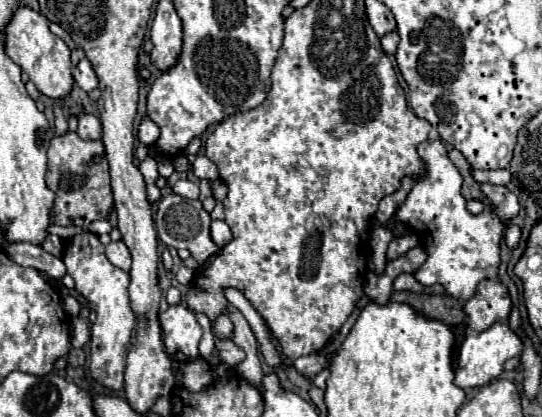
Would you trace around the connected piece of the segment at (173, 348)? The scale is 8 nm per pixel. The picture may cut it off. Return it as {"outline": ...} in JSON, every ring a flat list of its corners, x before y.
{"outline":[[169,306,163,314,159,314,161,330,163,330,163,344,167,354,173,360,189,362,197,358,199,340,201,340,201,326,195,314,187,306]]}

